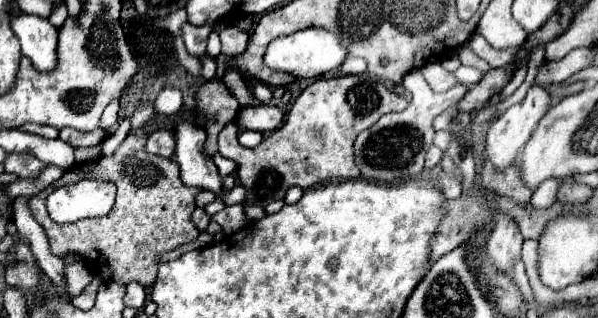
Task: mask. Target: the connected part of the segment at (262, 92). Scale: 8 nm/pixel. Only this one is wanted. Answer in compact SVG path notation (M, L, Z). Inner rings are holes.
M256 83L254 85L254 97L260 101L260 103L264 103L264 105L268 105L274 97L272 97L272 89L268 87L268 85L262 85L262 83Z

